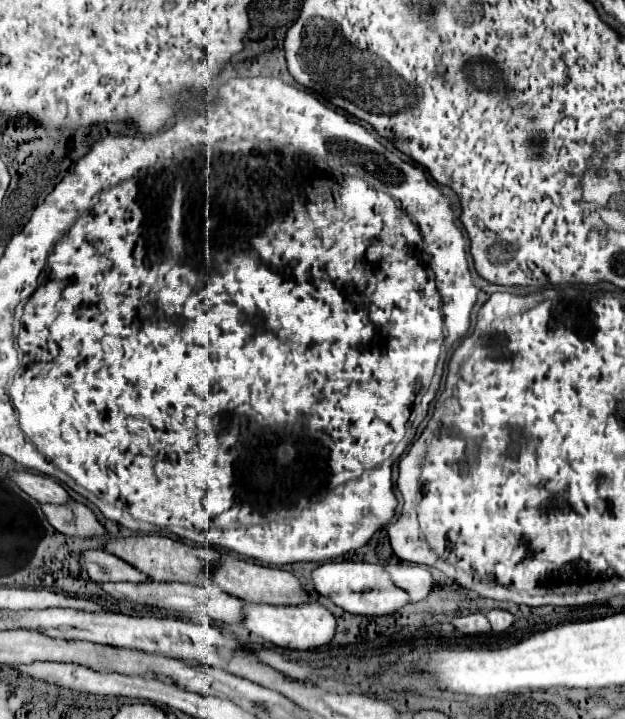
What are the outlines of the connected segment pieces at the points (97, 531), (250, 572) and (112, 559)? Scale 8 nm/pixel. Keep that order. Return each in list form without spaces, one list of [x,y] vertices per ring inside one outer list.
[[[71,500],[65,506],[43,504],[41,508],[49,524],[55,526],[61,534],[77,536],[77,538],[95,538],[107,534],[107,530],[97,522],[95,514],[79,502]]]
[[[223,556],[217,572],[213,576],[213,582],[221,586],[225,592],[231,592],[237,598],[243,598],[249,604],[271,604],[271,606],[295,606],[295,604],[307,604],[311,602],[311,594],[301,586],[301,582],[287,570],[279,568],[267,568],[253,562],[237,560],[233,556]]]
[[[91,550],[83,552],[81,564],[85,566],[89,578],[93,582],[147,582],[147,574],[139,572],[125,560],[105,552],[105,550]]]

